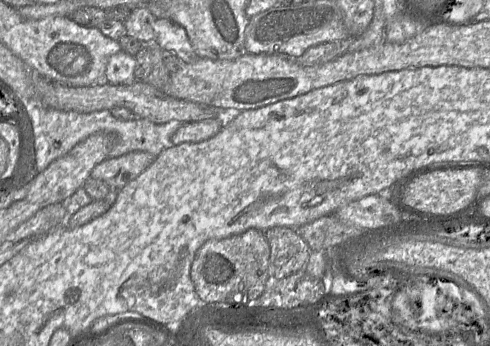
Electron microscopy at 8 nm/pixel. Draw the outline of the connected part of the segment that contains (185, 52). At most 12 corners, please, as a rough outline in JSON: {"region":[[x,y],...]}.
{"region":[[170,19],[153,22],[155,44],[185,64],[200,57],[186,30]]}

